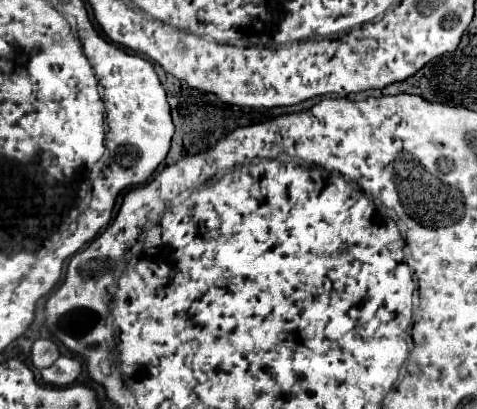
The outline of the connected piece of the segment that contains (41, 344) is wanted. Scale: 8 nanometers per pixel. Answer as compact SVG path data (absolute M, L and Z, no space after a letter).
M39 339L39 341L35 341L33 351L31 351L31 359L33 359L33 365L37 369L51 367L59 359L59 355L61 355L59 343L53 341L53 339Z

